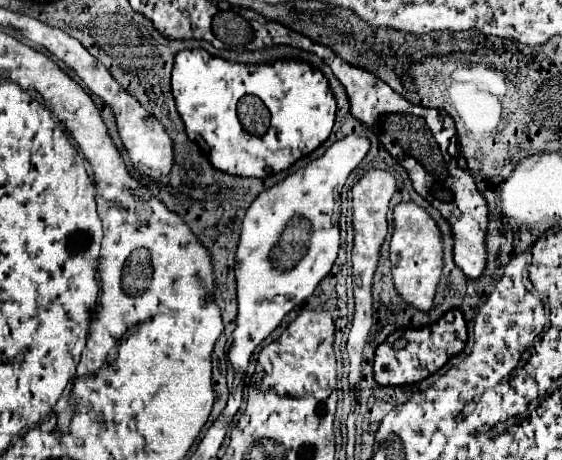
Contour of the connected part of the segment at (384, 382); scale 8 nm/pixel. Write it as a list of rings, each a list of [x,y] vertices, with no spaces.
[[[449,310],[435,324],[417,330],[397,330],[375,352],[375,380],[381,386],[415,384],[435,374],[451,356],[463,352],[467,342],[467,324],[461,310]]]

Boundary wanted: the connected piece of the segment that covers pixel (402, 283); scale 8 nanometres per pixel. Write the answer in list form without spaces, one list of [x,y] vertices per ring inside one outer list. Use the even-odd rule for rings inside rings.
[[[401,202],[393,210],[393,238],[391,238],[391,274],[399,296],[413,308],[427,312],[433,304],[435,288],[443,270],[441,232],[433,218],[415,202]]]

